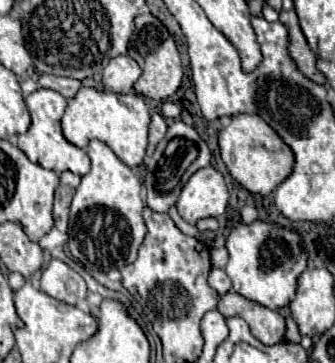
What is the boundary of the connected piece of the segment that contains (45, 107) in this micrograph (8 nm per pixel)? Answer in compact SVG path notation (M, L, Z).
M38 89L26 97L26 105L32 115L32 125L26 135L18 137L18 147L28 155L28 159L42 165L44 169L52 169L56 173L72 171L76 175L86 175L90 171L88 153L80 147L72 145L70 141L66 141L66 137L62 135L62 127L60 127L60 119L62 119L62 113L66 111L68 101L52 89Z

